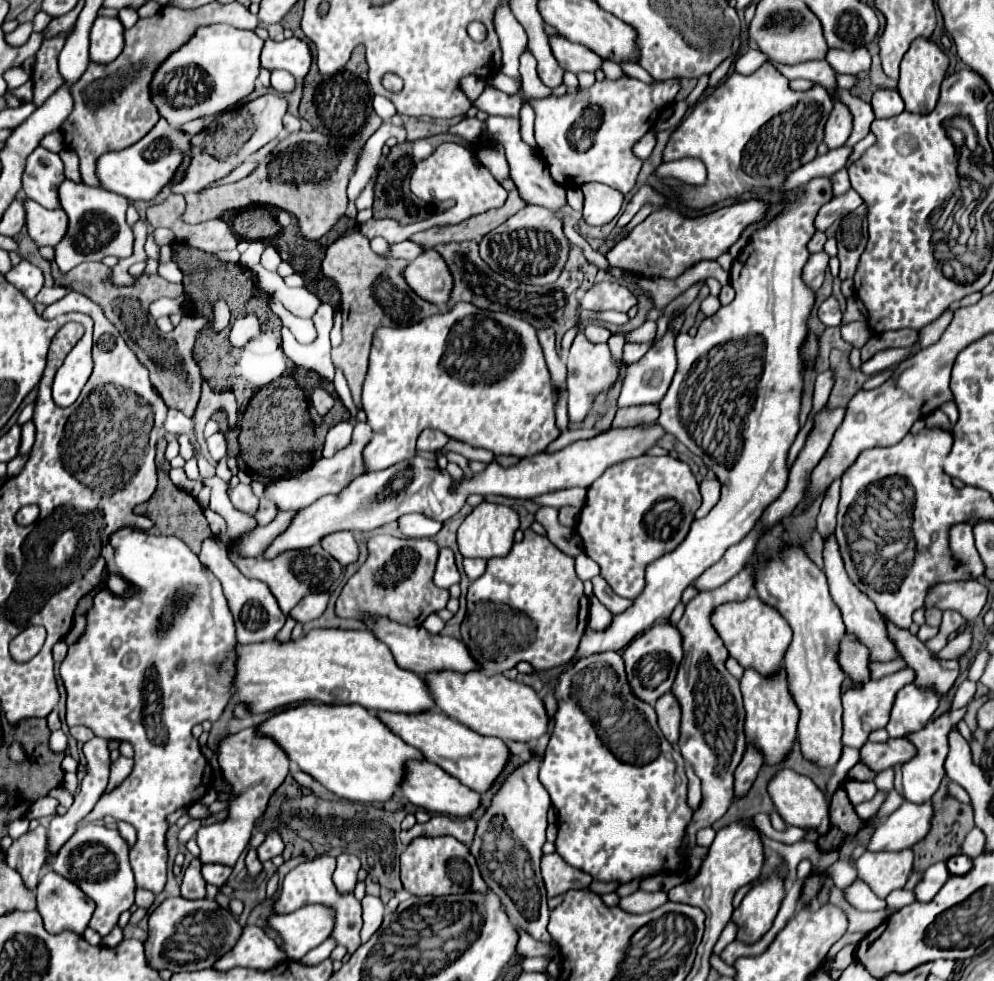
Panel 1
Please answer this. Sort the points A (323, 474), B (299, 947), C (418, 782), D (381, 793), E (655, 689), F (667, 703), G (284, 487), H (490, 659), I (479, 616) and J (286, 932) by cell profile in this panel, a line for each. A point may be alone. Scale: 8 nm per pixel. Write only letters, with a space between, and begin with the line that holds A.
A G
B J
C
D
E
F
H I

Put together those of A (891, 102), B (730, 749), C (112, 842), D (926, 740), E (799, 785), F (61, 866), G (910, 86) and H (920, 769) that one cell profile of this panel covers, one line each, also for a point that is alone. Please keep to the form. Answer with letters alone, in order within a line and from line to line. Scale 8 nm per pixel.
A
B
C F
D H
E
G

